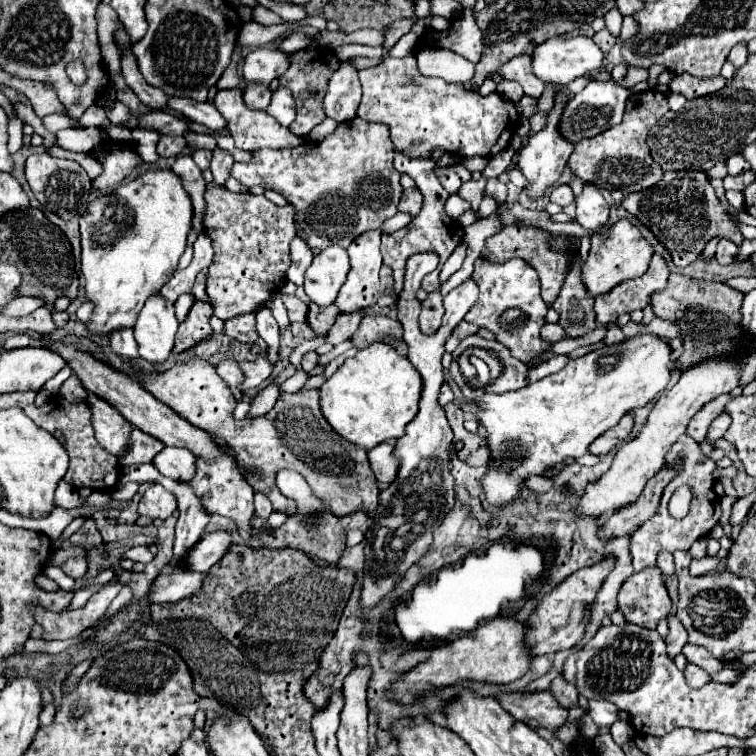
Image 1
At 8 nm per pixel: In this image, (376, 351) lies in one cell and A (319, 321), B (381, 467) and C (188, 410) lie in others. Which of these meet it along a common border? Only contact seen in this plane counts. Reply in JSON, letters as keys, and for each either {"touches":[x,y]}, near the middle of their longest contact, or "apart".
{"A":"apart","B":{"touches":[377,444]},"C":{"touches":[333,427]}}

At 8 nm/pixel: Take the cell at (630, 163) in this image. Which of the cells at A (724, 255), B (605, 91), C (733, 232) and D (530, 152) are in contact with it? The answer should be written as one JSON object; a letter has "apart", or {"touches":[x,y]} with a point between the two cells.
{"A":"apart","B":{"touches":[610,126]},"C":{"touches":[647,188]},"D":{"touches":[570,154]}}

